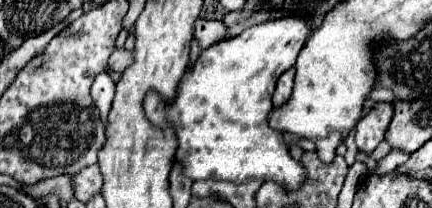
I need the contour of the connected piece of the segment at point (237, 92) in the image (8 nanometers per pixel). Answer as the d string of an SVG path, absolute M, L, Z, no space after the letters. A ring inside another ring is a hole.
M285 18L273 20L245 30L239 36L223 38L201 50L199 58L191 68L185 70L181 82L177 84L177 96L171 104L163 102L163 98L149 90L143 100L143 110L149 122L157 128L171 126L177 136L177 152L175 160L181 164L183 174L191 180L225 180L233 184L243 184L245 180L259 182L275 182L283 190L295 192L303 188L307 182L307 170L301 160L295 160L289 152L289 146L283 140L283 132L273 130L269 126L269 114L273 110L271 96L275 92L275 84L279 76L295 66L295 58L309 38L311 28L307 20Z

